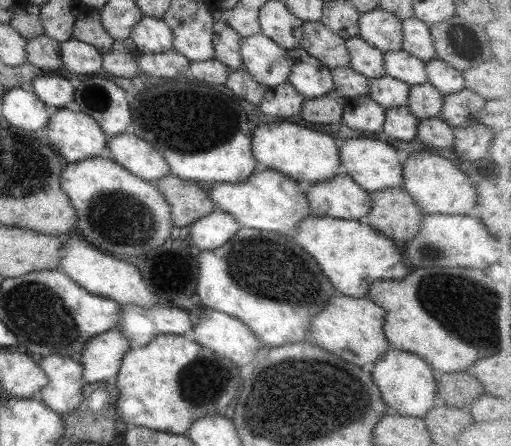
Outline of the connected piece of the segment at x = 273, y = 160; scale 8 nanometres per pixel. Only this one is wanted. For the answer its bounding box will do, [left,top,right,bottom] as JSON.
[250,122,341,190]

